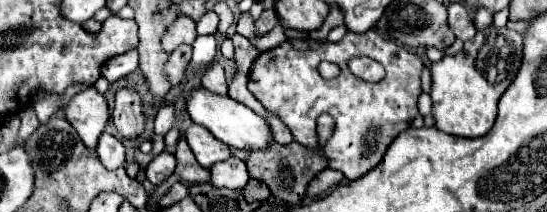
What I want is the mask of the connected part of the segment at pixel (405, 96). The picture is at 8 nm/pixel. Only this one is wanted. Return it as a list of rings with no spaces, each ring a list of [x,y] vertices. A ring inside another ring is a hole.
[[[347,31],[337,43],[287,39],[283,45],[263,51],[251,67],[247,87],[265,109],[279,113],[297,143],[311,149],[319,149],[317,119],[321,113],[329,113],[335,119],[335,131],[323,145],[323,153],[329,159],[329,167],[343,171],[349,181],[355,181],[383,159],[391,141],[415,119],[417,97],[421,95],[421,67],[423,61],[415,53],[383,39],[375,31],[361,35]],[[357,55],[379,61],[385,67],[385,79],[367,83],[351,75],[347,61]],[[321,61],[333,61],[341,73],[335,79],[323,79],[317,71]]]

